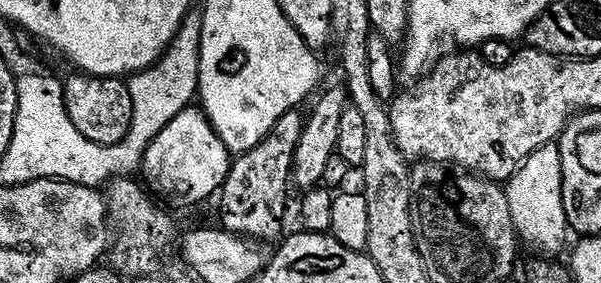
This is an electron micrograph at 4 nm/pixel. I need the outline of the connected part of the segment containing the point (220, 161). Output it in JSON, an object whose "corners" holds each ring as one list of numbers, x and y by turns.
{"corners":[[195,109,182,111,145,152,143,181,148,190,161,199,185,198,188,202,204,202,212,193,215,195,227,180,229,147,224,145,203,113]]}

